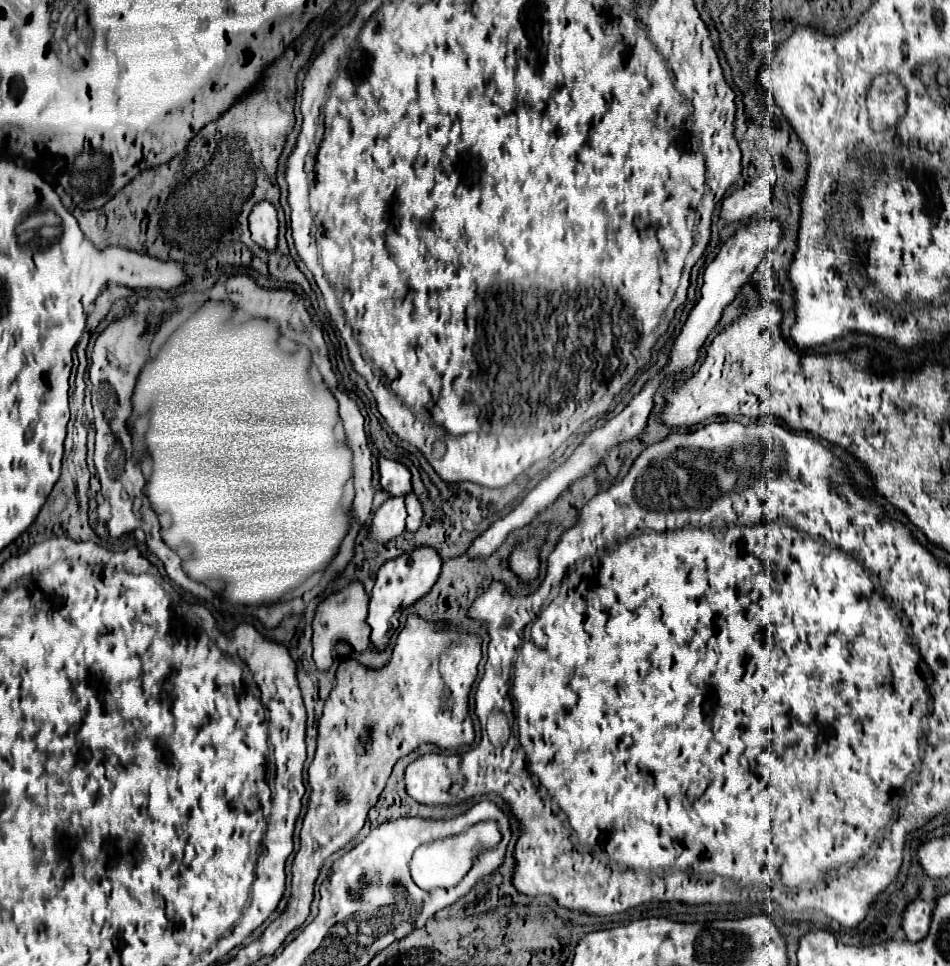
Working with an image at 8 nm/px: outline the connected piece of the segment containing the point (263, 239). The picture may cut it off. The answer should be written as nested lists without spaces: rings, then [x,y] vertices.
[[[260,200],[250,216],[248,216],[252,240],[260,244],[262,248],[274,250],[276,248],[276,236],[278,236],[278,220],[276,220],[276,208],[268,200]]]

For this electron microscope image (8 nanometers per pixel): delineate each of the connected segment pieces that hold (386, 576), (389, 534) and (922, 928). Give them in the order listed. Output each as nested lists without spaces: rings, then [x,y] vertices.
[[[432,546],[414,548],[398,558],[388,560],[386,564],[382,564],[382,568],[378,570],[378,578],[372,588],[372,594],[370,594],[370,612],[368,612],[368,624],[372,628],[370,640],[376,650],[386,648],[388,638],[398,628],[398,618],[400,618],[402,610],[406,606],[410,606],[412,602],[416,602],[426,592],[430,592],[430,588],[436,584],[440,572],[442,572],[442,564],[444,564],[444,558]]]
[[[388,498],[372,516],[372,522],[368,526],[368,540],[386,544],[400,536],[404,532],[404,520],[406,520],[406,508],[404,498]]]
[[[912,900],[904,910],[902,910],[902,930],[906,934],[908,940],[918,942],[926,936],[928,926],[930,926],[930,912],[932,912],[932,904],[924,902],[924,900]]]

